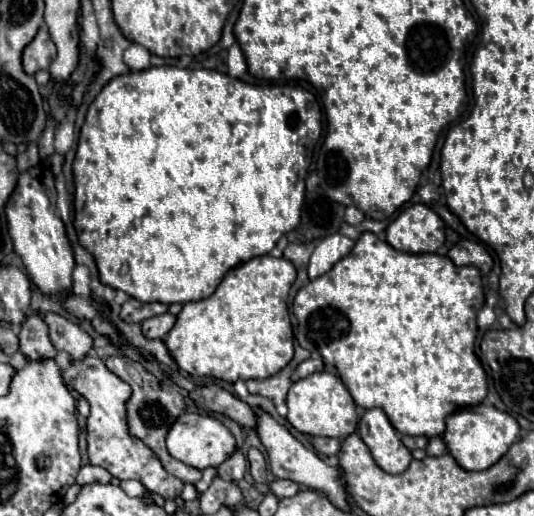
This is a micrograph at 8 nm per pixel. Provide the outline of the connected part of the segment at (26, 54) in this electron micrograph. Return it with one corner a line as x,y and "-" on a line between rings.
43,23
35,39
23,51
23,67
29,75
35,75
39,69
47,69
55,59
55,55
57,55
55,43
51,41
47,25

